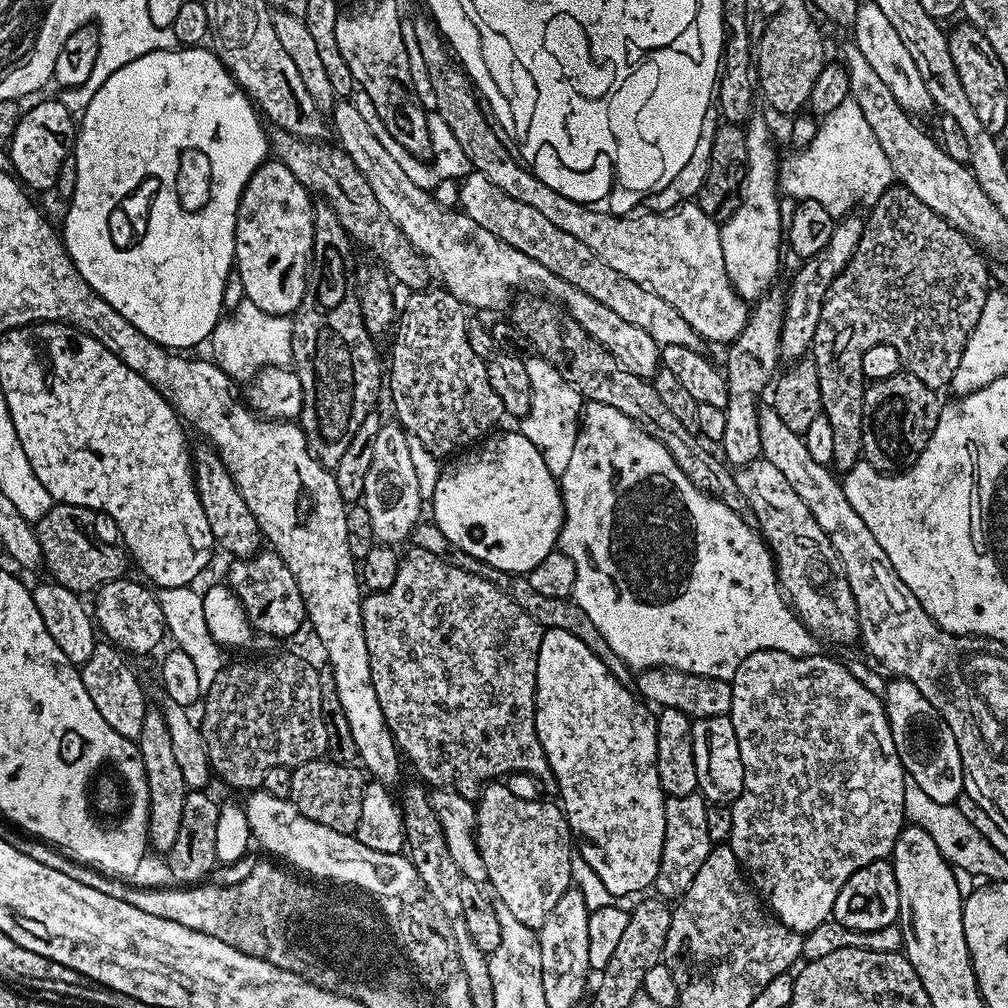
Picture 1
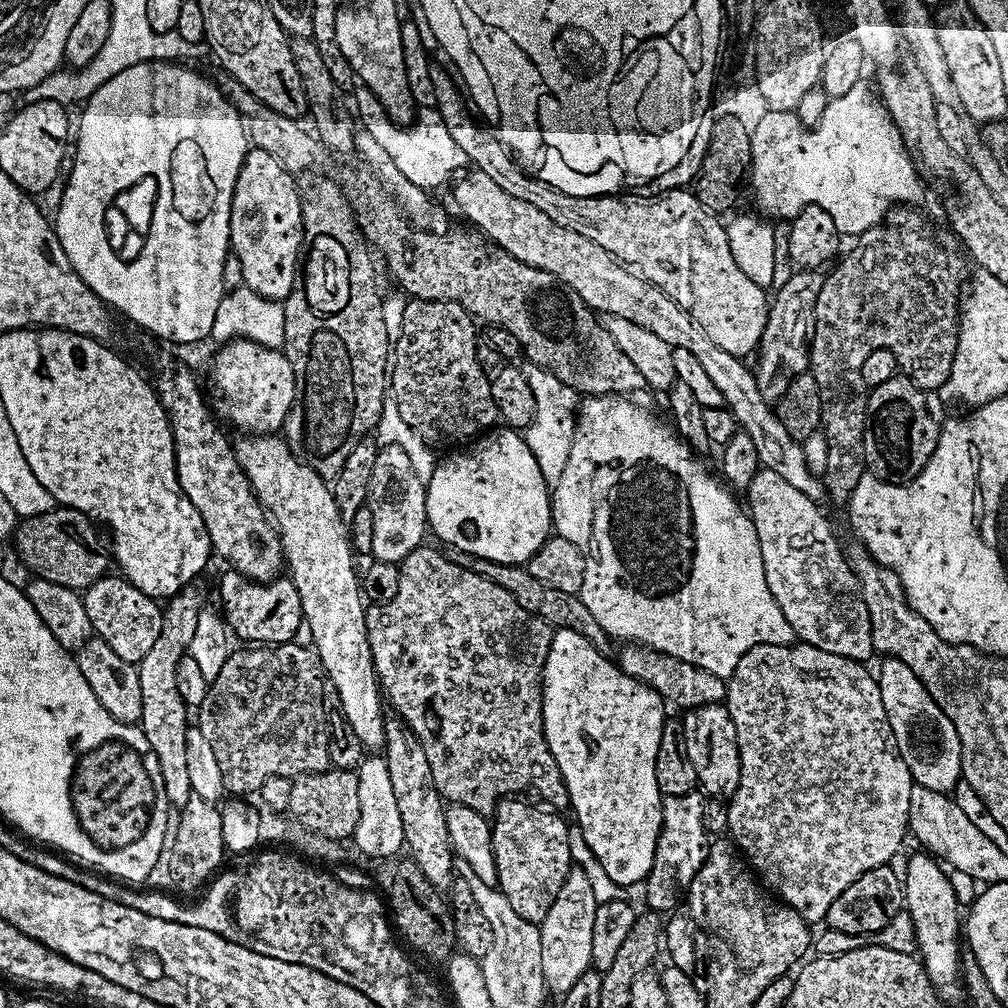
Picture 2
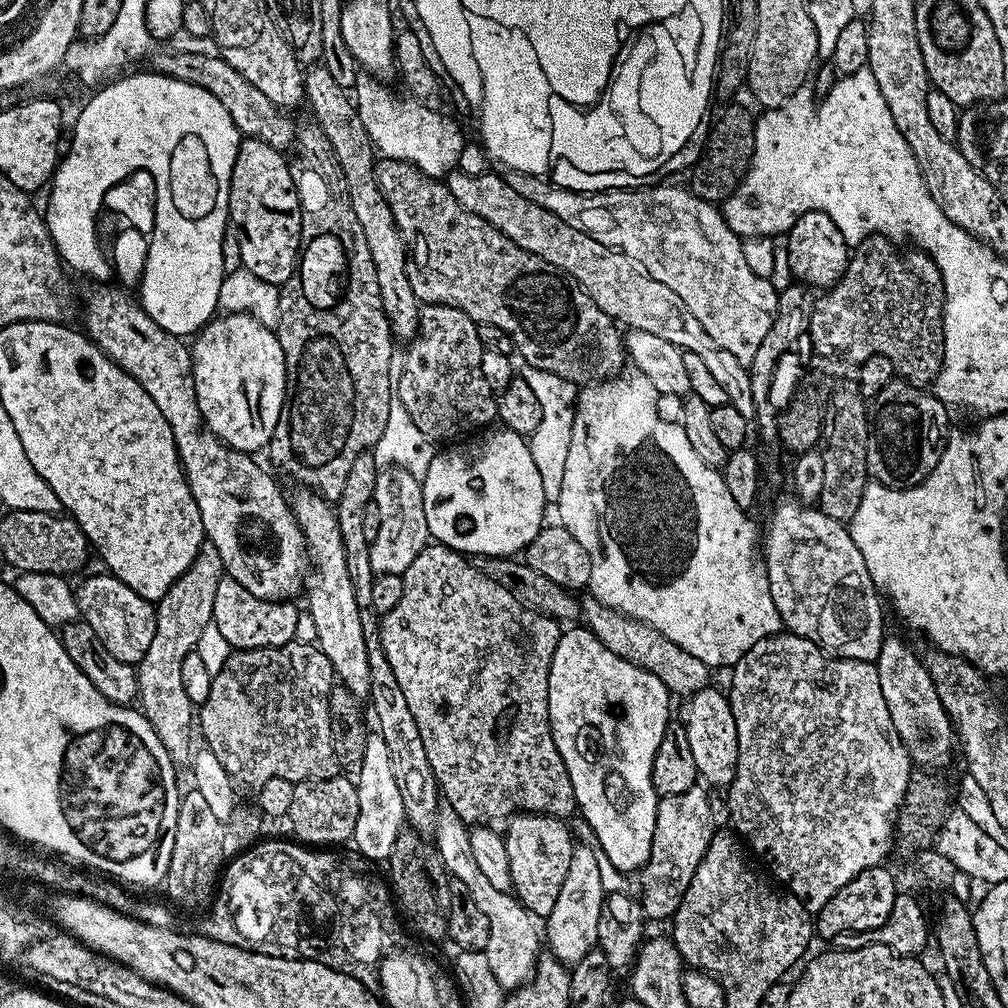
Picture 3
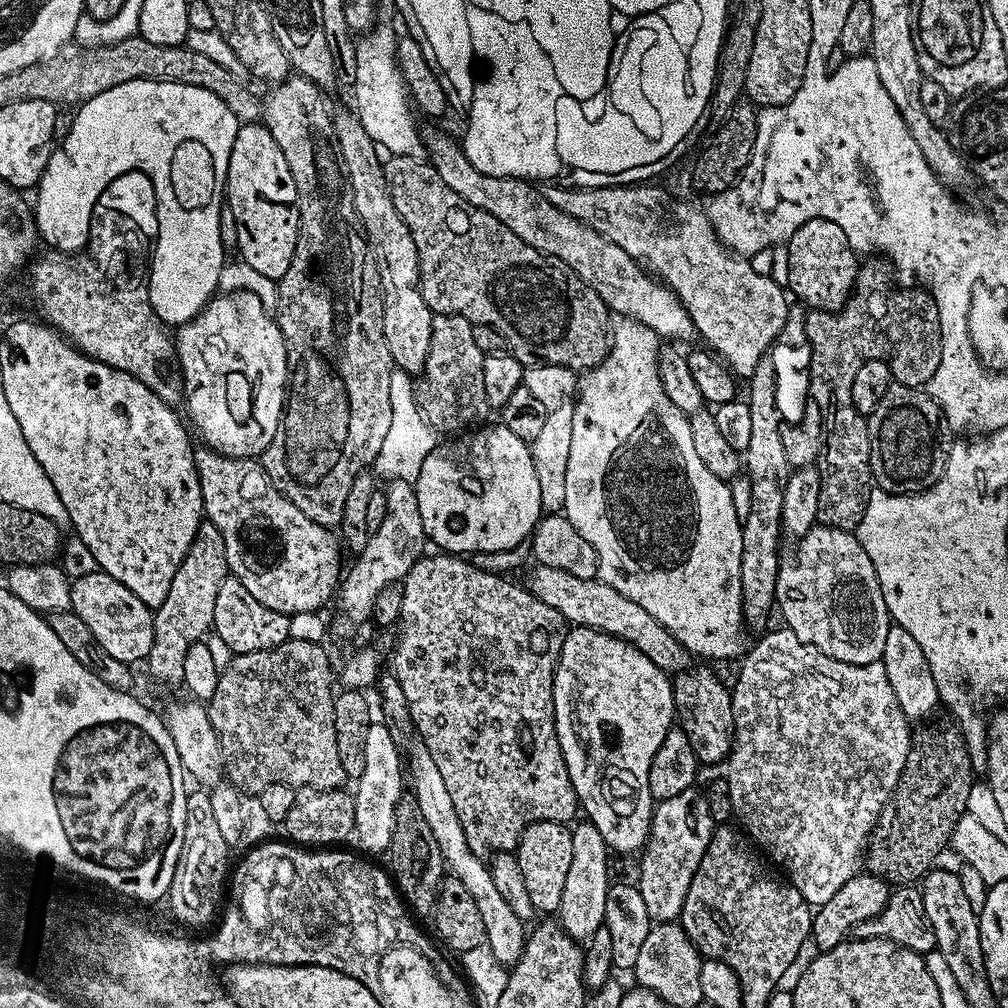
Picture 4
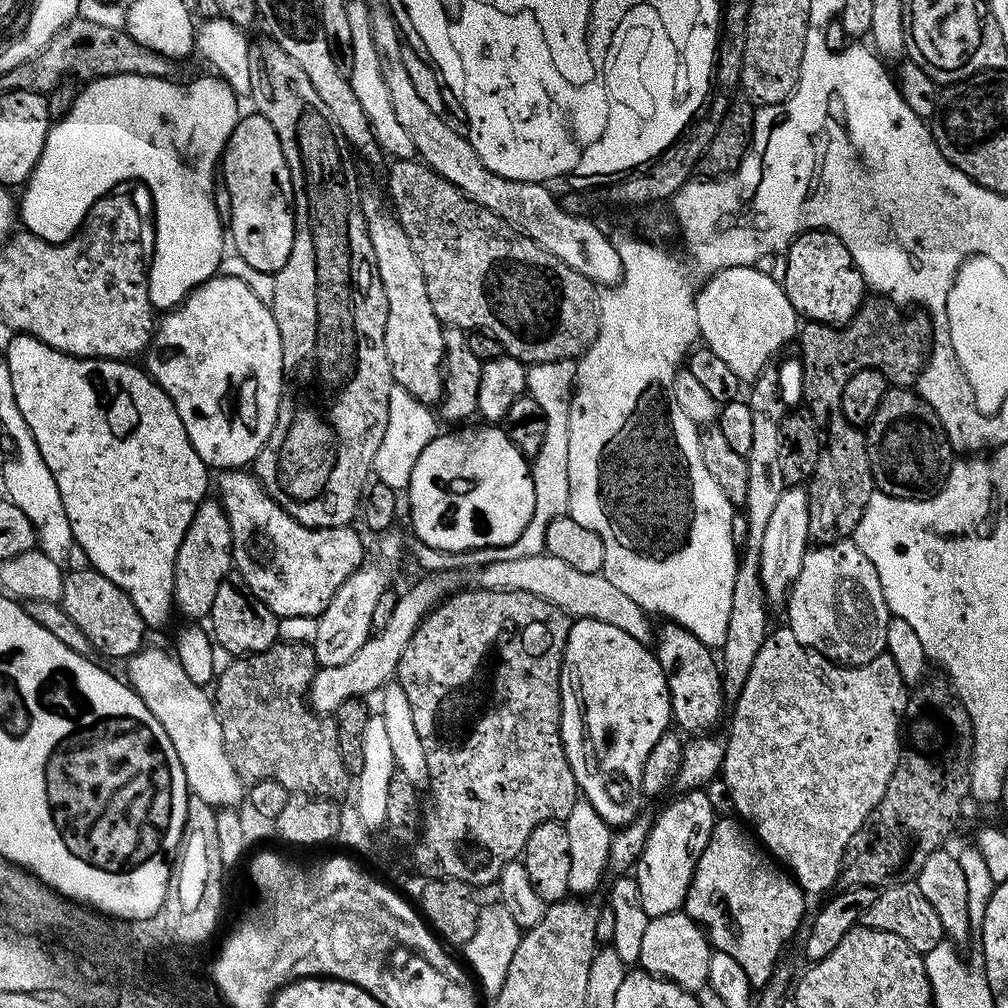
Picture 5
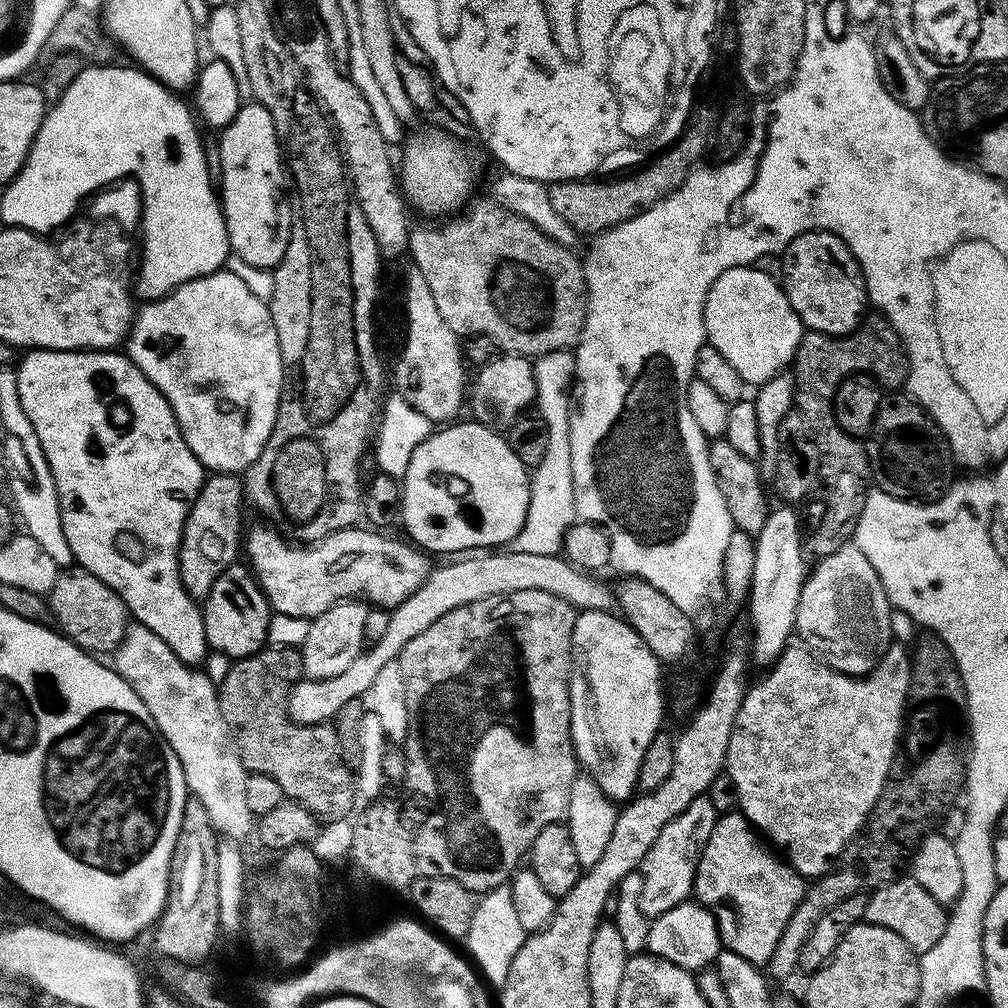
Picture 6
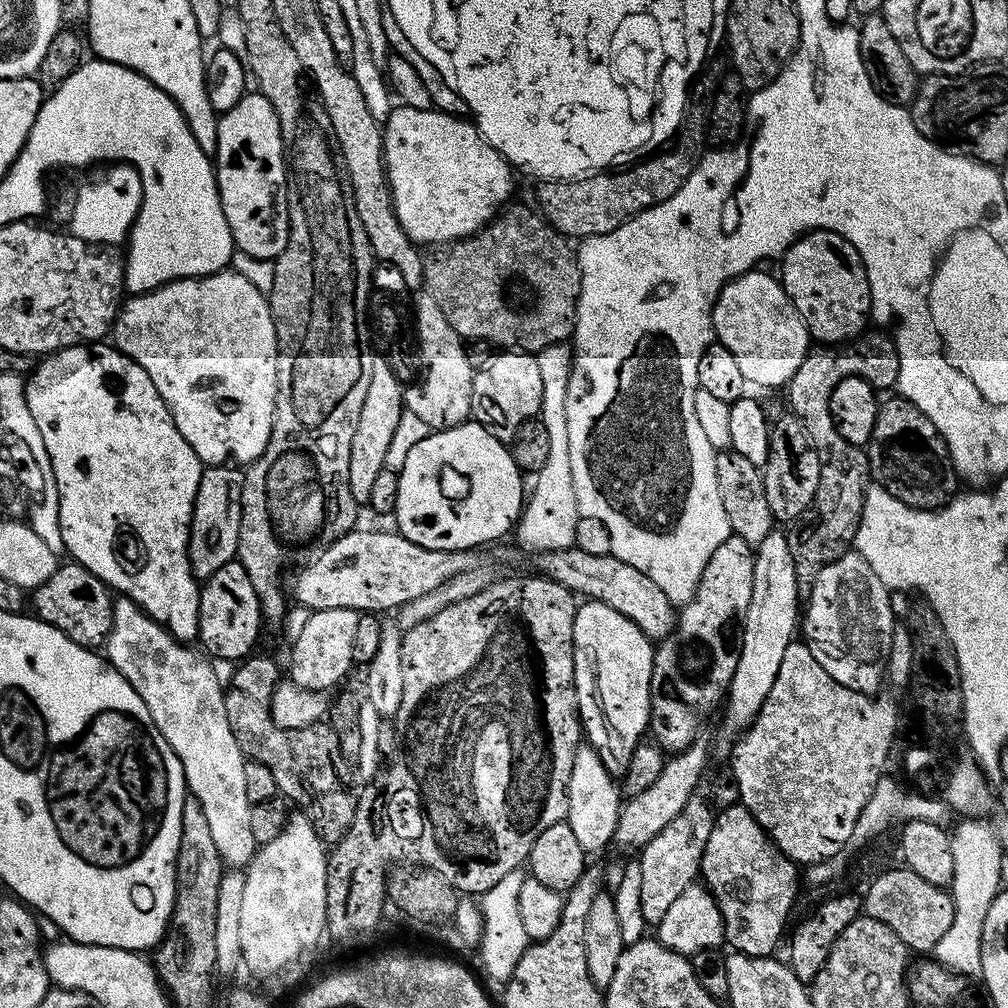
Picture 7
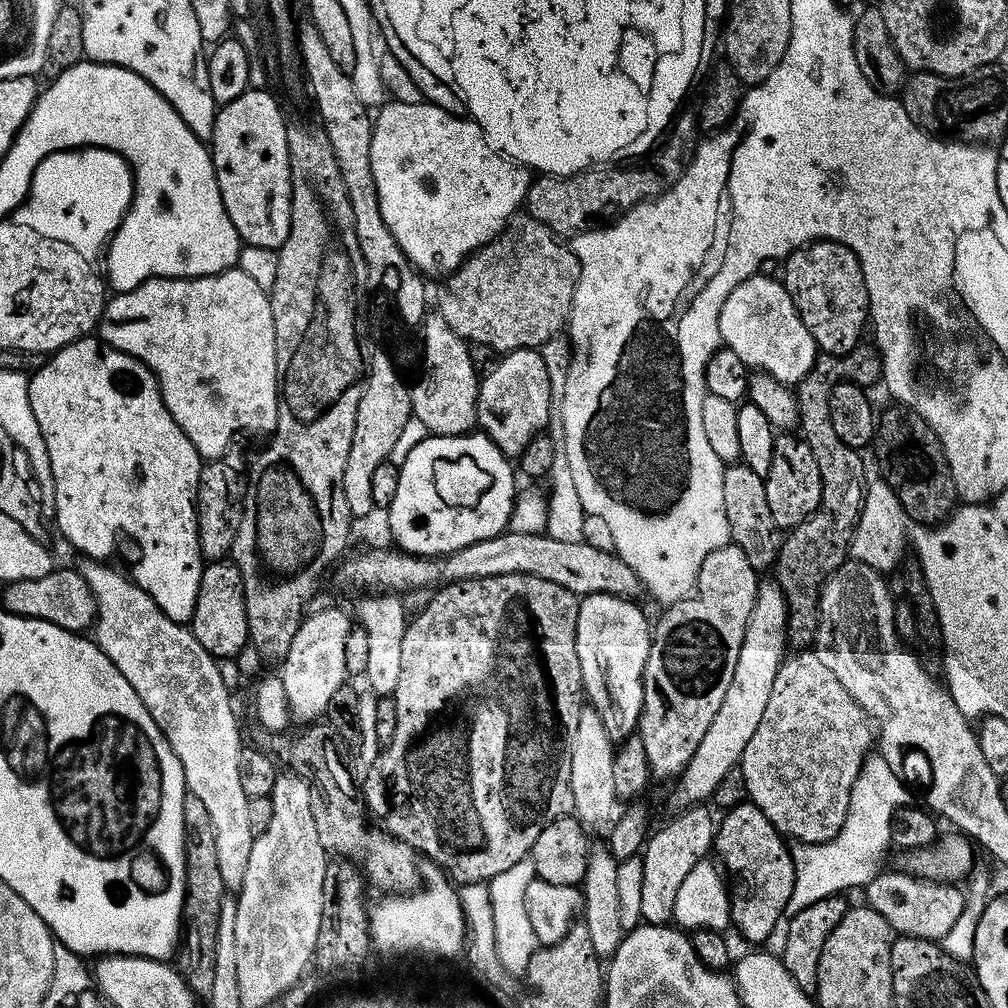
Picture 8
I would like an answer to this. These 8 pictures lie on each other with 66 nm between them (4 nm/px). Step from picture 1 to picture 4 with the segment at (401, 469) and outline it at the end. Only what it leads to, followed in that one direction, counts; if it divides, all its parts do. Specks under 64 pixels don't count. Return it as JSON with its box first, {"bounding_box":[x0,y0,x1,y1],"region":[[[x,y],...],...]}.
{"bounding_box":[330,480,427,638],"region":[[[391,480],[385,487],[386,492],[386,518],[382,520],[381,526],[367,540],[366,548],[357,555],[350,570],[345,571],[341,584],[338,588],[338,598],[340,596],[340,612],[343,616],[338,617],[333,626],[331,623],[330,630],[340,638],[348,637],[356,627],[367,623],[372,616],[374,601],[378,598],[378,593],[383,587],[403,581],[406,573],[413,568],[416,560],[420,559],[425,551],[424,544],[427,543],[425,528],[422,526],[422,516],[418,509],[417,492],[415,485],[408,481]]]}

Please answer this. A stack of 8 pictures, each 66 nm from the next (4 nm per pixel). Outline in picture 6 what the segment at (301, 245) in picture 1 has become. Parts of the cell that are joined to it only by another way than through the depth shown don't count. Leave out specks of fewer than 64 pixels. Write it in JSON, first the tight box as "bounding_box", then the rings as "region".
{"bounding_box":[218,102,292,269],"region":[[[244,102],[219,135],[222,182],[218,186],[218,199],[228,231],[228,247],[238,258],[250,262],[250,266],[275,269],[290,242],[292,205],[274,118],[270,118],[266,106]]]}

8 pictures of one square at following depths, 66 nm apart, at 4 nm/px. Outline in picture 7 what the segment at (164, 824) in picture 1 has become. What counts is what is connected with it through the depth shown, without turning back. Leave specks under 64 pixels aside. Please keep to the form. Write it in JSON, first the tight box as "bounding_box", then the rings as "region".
{"bounding_box":[188,463,244,581],"region":[[[231,463],[214,464],[200,473],[198,494],[194,498],[192,525],[188,535],[188,557],[192,574],[197,581],[208,579],[214,570],[226,566],[226,562],[237,559],[240,523],[242,522],[242,486],[244,472]]]}

